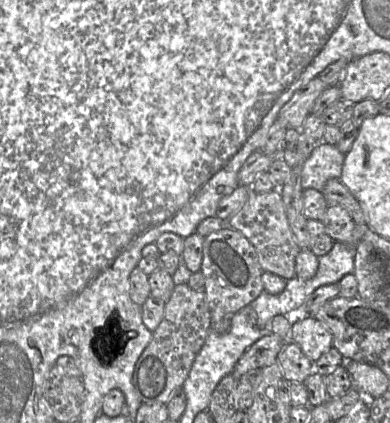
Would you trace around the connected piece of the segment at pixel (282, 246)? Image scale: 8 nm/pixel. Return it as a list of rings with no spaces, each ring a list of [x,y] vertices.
[[[279,189],[250,195],[243,208],[229,219],[228,225],[242,233],[254,246],[263,272],[274,273],[285,280],[296,277],[295,261],[301,248],[290,228]]]

